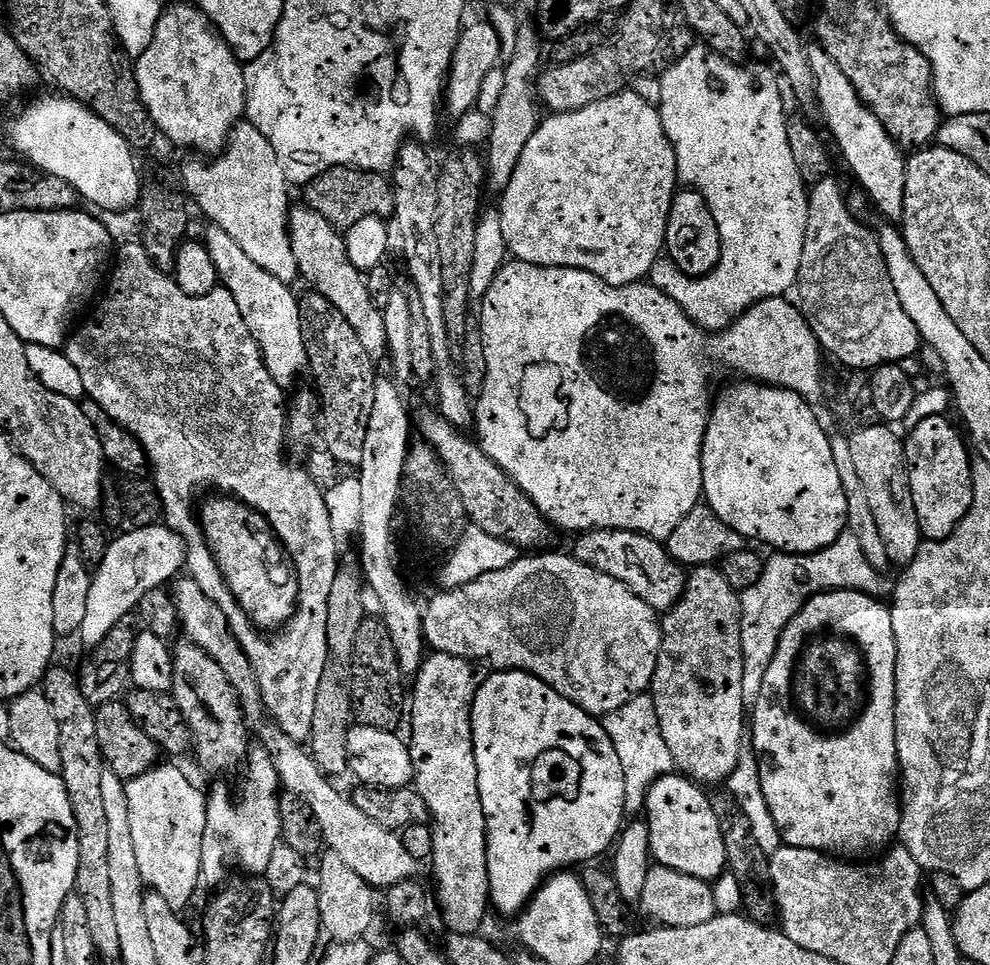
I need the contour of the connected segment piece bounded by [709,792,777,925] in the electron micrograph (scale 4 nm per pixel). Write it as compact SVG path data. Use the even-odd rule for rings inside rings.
M722 792L716 795L713 793L709 800L714 816L720 823L720 829L723 830L729 873L732 872L733 881L742 888L743 911L749 919L769 925L775 921L777 910L775 895L768 889L768 882L765 878L768 870L768 854L755 841L746 814L742 812L729 793Z

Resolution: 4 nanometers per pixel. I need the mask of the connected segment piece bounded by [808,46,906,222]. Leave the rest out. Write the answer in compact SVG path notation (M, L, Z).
M819 46L808 48L808 61L812 67L812 72L816 76L816 90L814 93L815 103L820 103L820 112L824 115L824 120L828 123L827 135L840 147L840 152L844 155L844 160L848 163L848 168L852 171L852 176L858 183L864 187L866 195L872 199L872 204L884 216L889 216L889 221L900 222L904 218L904 198L906 196L906 156L899 144L890 138L890 134L882 122L878 122L878 118L871 112L862 102L862 98L854 90L854 86L850 82L850 78L846 78L846 74L842 74L842 69L838 66L838 62L834 62L834 58L830 58L830 54L826 54L824 49Z

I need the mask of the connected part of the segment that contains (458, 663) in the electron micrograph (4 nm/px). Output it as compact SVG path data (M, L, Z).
M432 654L423 661L414 676L416 685L410 688L410 716L412 712L412 740L408 744L410 758L414 762L416 793L426 802L428 815L434 825L434 854L431 863L436 864L436 884L440 887L440 904L444 907L444 920L453 933L479 933L484 915L490 912L488 895L488 863L486 846L488 831L482 810L482 798L478 794L478 762L472 741L472 703L478 694L482 676L476 673L477 665L462 656Z

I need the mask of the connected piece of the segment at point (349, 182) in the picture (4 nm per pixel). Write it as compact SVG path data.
M331 168L306 185L308 192L307 207L313 208L326 222L330 222L337 230L353 228L362 218L379 216L388 222L395 217L394 190L391 179L378 172L363 172L360 168Z

